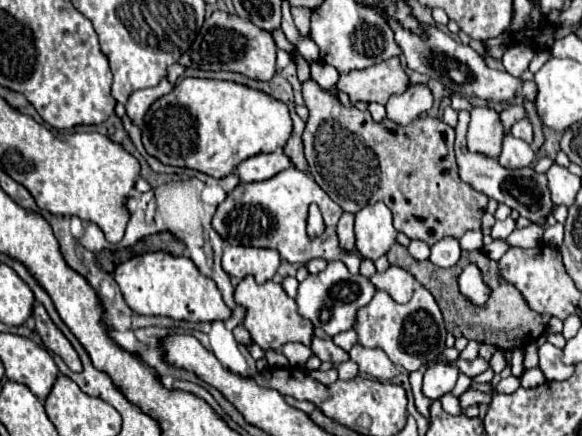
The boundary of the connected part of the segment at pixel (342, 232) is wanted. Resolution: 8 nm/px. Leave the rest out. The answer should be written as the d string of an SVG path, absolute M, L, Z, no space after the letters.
M345 213L339 223L337 223L337 237L339 237L339 247L345 251L355 249L355 235L353 235L353 215Z

